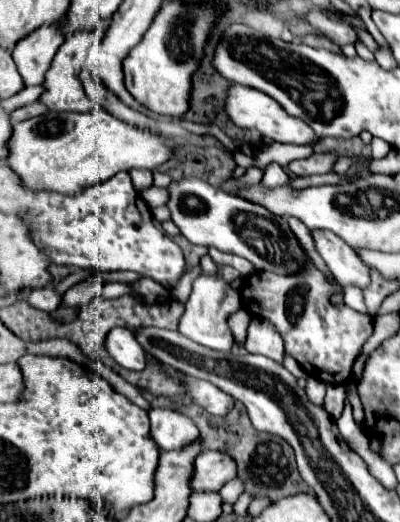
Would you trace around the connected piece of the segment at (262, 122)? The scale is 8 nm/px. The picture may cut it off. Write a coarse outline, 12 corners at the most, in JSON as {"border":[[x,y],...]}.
{"border":[[231,86],[225,110],[239,128],[281,144],[319,144],[301,118],[259,90]]}

